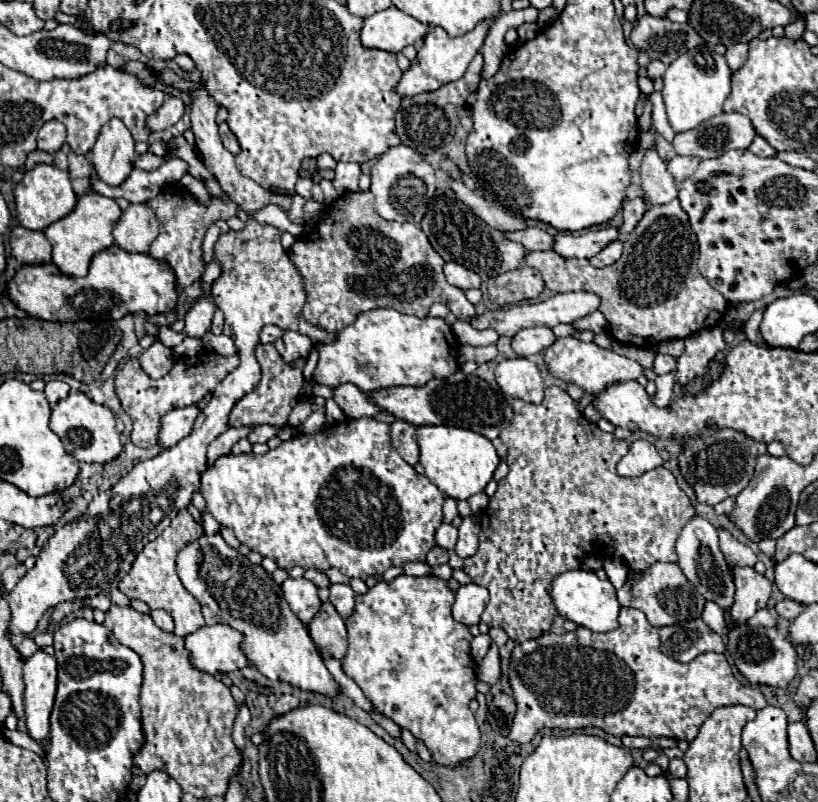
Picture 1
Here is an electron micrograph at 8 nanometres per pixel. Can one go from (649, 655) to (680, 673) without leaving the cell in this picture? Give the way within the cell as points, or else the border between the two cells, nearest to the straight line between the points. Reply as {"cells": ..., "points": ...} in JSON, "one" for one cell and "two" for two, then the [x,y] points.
{"cells":"one","points":[[666,661]]}

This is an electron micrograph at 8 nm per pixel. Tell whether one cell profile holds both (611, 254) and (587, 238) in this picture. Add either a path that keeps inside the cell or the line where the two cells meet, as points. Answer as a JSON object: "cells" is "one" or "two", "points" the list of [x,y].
{"cells":"two","points":[[589,260],[600,253],[604,247],[612,244],[612,241],[622,239]]}

